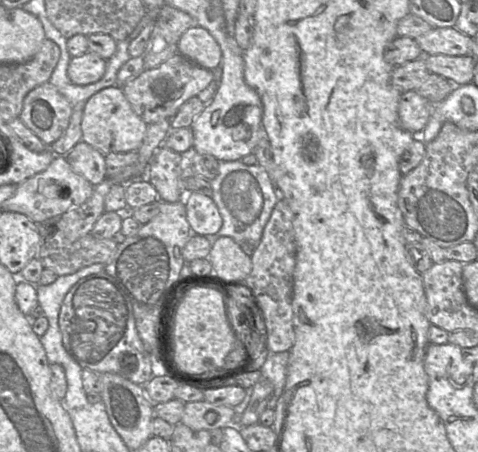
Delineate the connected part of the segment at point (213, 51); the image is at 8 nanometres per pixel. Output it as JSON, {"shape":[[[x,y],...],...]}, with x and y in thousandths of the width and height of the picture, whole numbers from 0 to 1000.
{"shape":[[[418,58],[391,64],[372,93],[372,115],[421,148],[462,146],[464,115],[444,77]]]}

